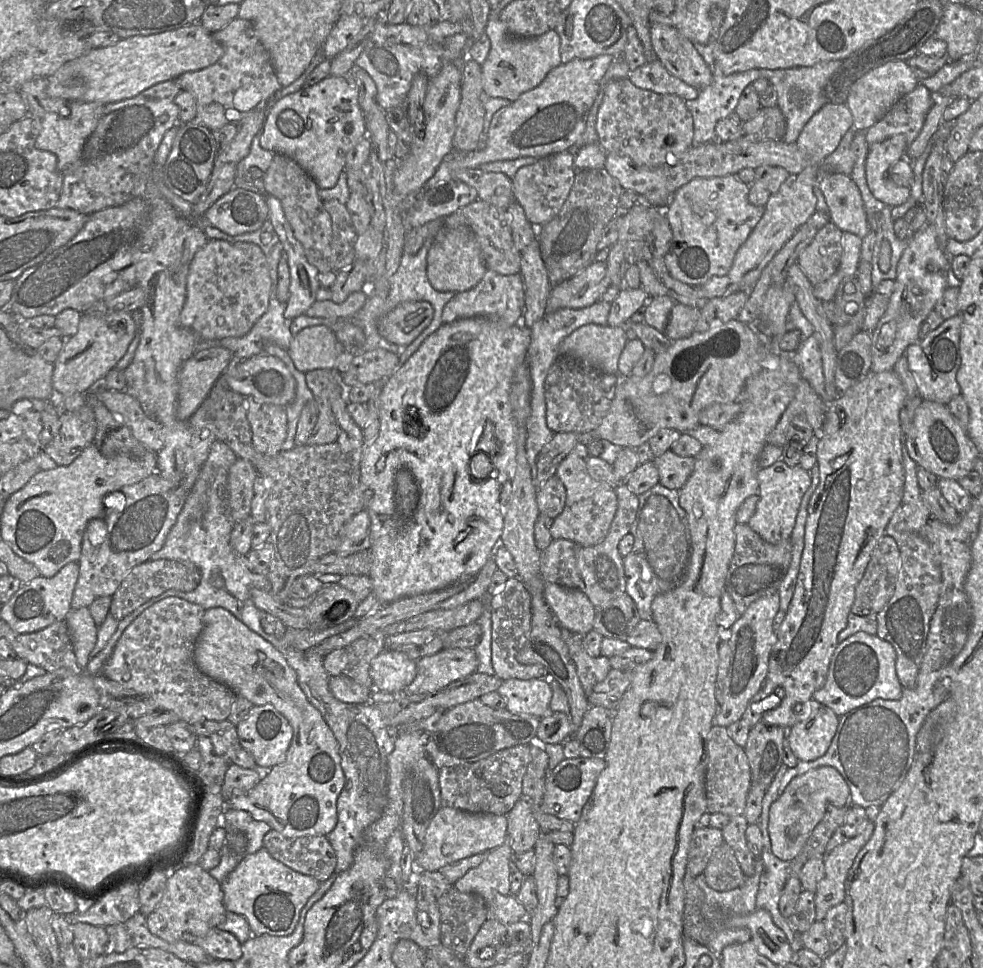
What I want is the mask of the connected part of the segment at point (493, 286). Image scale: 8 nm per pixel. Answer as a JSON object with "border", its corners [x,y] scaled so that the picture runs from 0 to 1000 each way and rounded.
{"border":[[[495,278],[489,290],[475,301],[466,302],[452,316],[450,333],[460,334],[467,330],[493,327],[515,336],[530,334],[533,320],[533,294],[529,283],[510,284]]]}

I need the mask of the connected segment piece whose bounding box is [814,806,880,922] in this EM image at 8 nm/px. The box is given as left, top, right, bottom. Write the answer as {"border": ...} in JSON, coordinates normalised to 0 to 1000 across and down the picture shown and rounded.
{"border":[[[894,833],[881,835],[884,847],[880,856],[866,868],[851,874],[838,885],[839,904],[832,912],[829,925],[830,951],[838,952],[841,941],[860,930],[860,910],[870,886],[887,864]]]}

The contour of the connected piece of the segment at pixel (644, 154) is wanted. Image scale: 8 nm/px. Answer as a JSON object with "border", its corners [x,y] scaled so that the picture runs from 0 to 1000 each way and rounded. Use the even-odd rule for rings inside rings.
{"border":[[[639,81],[626,82],[615,90],[609,111],[606,133],[610,151],[617,158],[641,162],[650,173],[671,173],[689,170],[696,158],[706,150],[706,125],[698,112],[697,103],[685,97],[670,97],[647,90]]]}

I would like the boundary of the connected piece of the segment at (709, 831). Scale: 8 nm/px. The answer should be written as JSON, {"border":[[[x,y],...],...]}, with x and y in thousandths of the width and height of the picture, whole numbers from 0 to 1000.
{"border":[[[723,853],[707,855],[701,873],[699,902],[705,907],[714,903],[726,879],[734,872],[734,858]]]}

